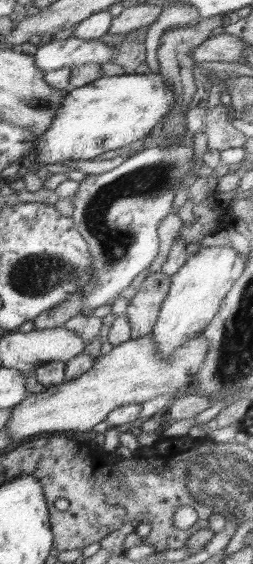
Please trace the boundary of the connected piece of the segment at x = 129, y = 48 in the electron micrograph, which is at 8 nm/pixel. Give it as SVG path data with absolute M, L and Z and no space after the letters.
M144 26L139 30L134 30L134 34L126 34L116 55L112 57L112 62L122 66L125 74L148 74L148 63L146 60L145 38L150 26Z

